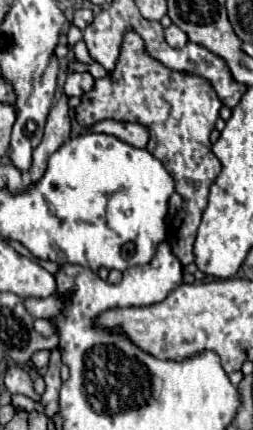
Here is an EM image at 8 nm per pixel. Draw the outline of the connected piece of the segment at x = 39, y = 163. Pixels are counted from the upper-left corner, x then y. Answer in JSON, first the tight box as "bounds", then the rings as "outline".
{"bounds":[29,95,71,185],"outline":[[[61,95],[49,111],[43,141],[33,151],[33,165],[29,169],[31,185],[35,185],[43,177],[49,155],[55,153],[69,139],[69,133],[71,133],[71,119],[69,119],[67,95]]]}

